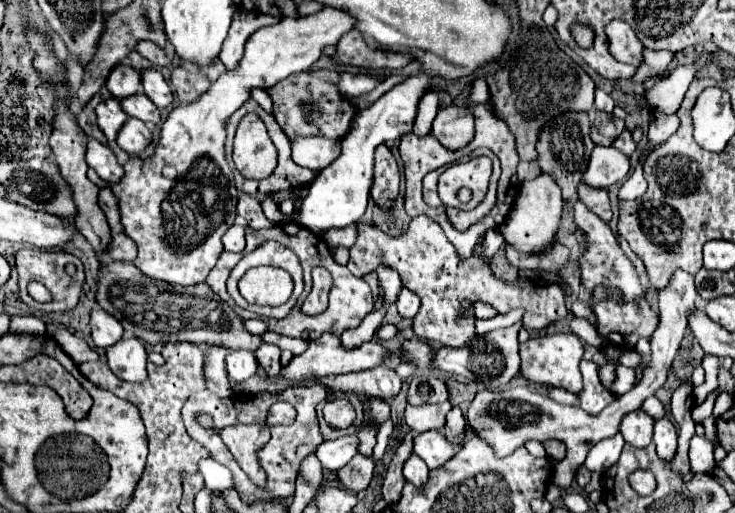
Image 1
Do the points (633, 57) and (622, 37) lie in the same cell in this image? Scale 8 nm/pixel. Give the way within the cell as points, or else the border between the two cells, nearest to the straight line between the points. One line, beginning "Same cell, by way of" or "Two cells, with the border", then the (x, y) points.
Same cell, by way of (626, 57)

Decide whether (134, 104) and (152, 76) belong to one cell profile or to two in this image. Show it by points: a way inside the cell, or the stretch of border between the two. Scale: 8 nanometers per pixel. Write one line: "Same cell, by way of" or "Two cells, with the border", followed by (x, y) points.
Two cells, with the border (141, 91), (144, 92), (144, 94), (147, 95), (147, 97), (149, 97), (149, 99), (151, 99), (151, 101), (161, 110)

